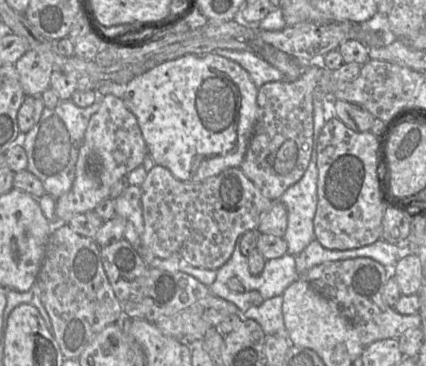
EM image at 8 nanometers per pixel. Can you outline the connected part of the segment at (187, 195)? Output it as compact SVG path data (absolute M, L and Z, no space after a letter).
M154 165L140 184L140 188L144 223L140 237L141 247L157 258L180 258L196 268L216 271L230 259L239 236L247 231L256 230L273 204L244 175L240 167L225 169L203 182L182 182L167 168Z

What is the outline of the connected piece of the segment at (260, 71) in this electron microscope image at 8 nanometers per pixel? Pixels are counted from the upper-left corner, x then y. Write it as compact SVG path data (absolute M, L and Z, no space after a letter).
M216 49L213 53L241 65L258 89L268 82L284 81L283 73L258 52Z

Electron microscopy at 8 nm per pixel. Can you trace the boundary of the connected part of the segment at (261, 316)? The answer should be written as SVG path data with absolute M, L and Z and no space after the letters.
M283 295L275 296L273 298L264 300L259 306L250 307L241 315L244 317L244 319L255 320L261 326L266 336L276 335L286 338L290 346L289 335L285 328L283 320L282 304L283 304Z

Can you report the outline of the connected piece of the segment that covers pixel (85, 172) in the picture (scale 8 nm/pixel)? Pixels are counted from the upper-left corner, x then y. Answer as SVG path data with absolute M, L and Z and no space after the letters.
M113 94L104 95L99 110L92 115L80 147L71 189L56 199L55 217L59 224L67 222L78 213L93 211L103 200L109 198L113 185L123 176L143 164L149 154L136 116L127 108L123 99Z

